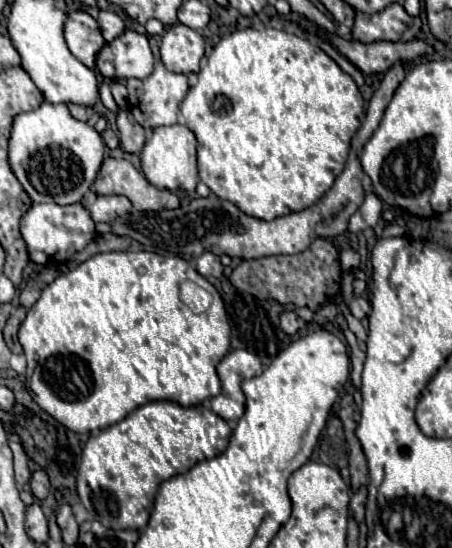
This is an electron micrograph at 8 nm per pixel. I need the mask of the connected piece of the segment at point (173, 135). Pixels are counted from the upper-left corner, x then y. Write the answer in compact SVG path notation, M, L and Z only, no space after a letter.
M173 124L173 126L159 126L153 130L153 136L147 140L143 152L141 152L141 168L145 178L157 186L157 188L167 188L167 190L185 190L185 192L195 192L195 186L199 184L197 176L197 164L195 164L195 134L183 126L183 124Z

